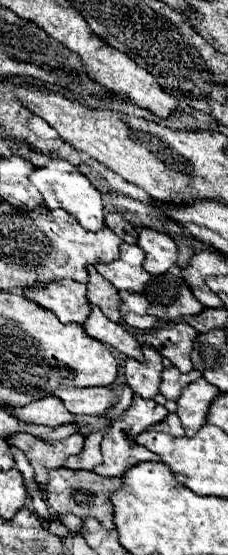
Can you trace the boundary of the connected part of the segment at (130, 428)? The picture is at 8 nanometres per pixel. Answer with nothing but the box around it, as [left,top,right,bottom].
[95,398,167,476]

